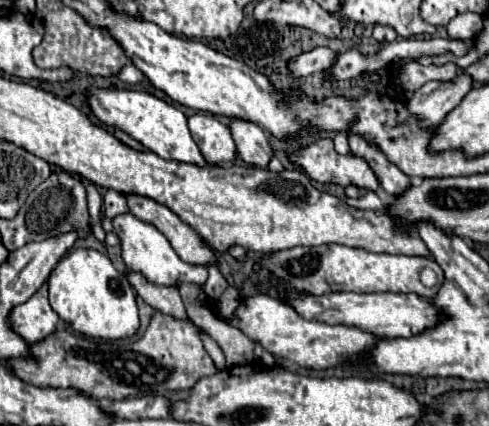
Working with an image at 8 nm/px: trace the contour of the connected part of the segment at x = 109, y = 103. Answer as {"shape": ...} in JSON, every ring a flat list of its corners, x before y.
{"shape":[[90,90,88,104,90,104,92,112,104,124,116,126,116,128,128,132,132,138,142,142,148,150,156,152,158,156,162,156,166,160,194,164,194,166,200,166,200,168,210,166,204,160,196,142,192,140,186,116,176,106,156,98,154,94,136,92,136,90]]}

